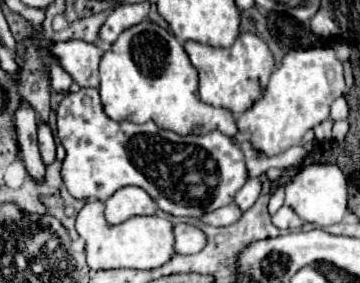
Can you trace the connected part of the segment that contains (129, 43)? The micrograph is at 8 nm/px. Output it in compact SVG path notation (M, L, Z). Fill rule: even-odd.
M142 21L126 29L112 47L104 53L100 61L100 97L104 113L114 121L132 121L146 123L154 121L160 129L174 131L178 135L206 135L220 131L230 137L246 157L246 169L250 177L260 177L270 167L290 167L302 163L306 157L302 147L288 149L282 155L266 157L258 153L252 143L236 141L238 125L232 111L224 107L212 107L200 101L198 97L198 71L190 63L184 47L176 37L152 21Z

